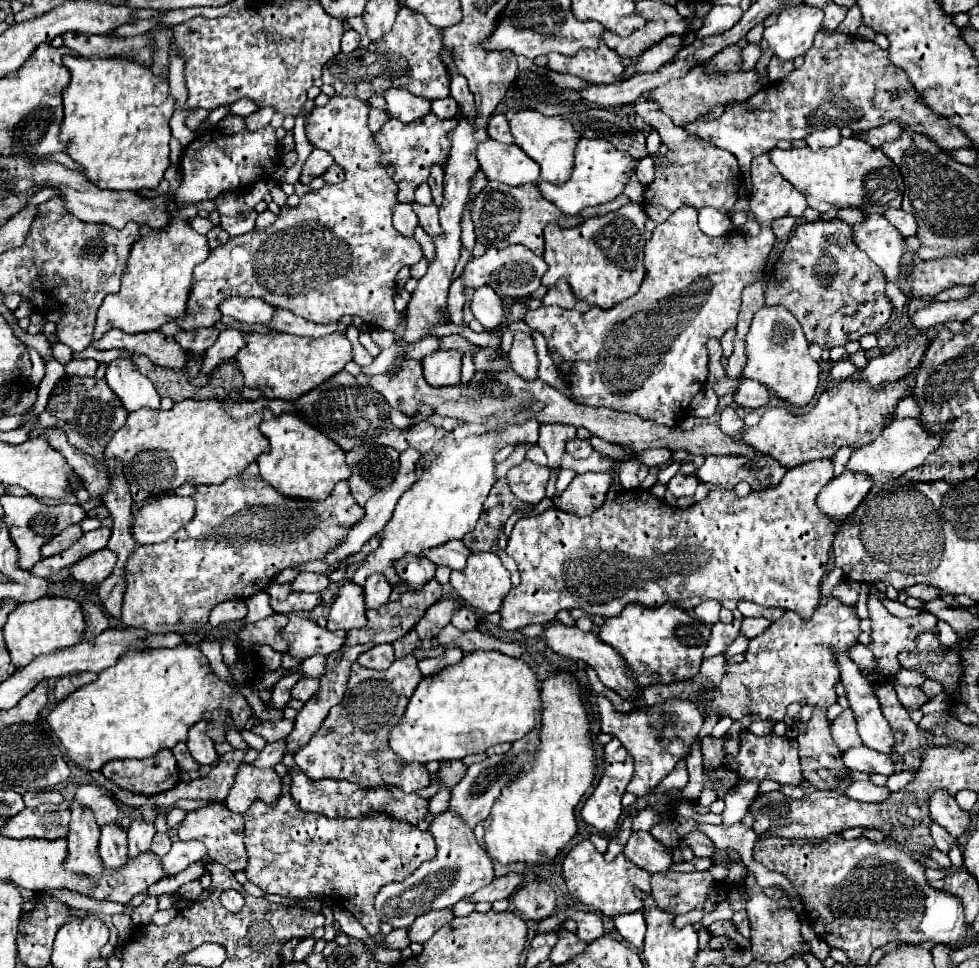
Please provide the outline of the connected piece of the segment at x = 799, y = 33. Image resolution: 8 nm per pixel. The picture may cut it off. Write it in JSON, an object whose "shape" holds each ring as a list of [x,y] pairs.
{"shape":[[[795,5],[779,11],[775,25],[767,27],[763,37],[781,61],[805,55],[817,31],[823,27],[823,11],[813,5]]]}

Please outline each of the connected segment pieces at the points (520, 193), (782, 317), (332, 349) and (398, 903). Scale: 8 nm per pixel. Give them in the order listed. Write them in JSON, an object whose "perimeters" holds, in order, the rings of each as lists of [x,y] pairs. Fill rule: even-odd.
{"perimeters":[[[[489,181],[483,193],[475,199],[475,207],[473,207],[473,223],[475,223],[477,241],[481,241],[485,247],[495,247],[495,249],[521,243],[541,255],[543,253],[543,229],[545,225],[557,223],[557,221],[571,221],[571,219],[565,217],[551,201],[547,201],[541,195],[537,183],[511,187],[499,181]]],[[[765,305],[753,315],[751,329],[747,333],[747,365],[743,367],[743,377],[759,381],[785,403],[807,407],[819,381],[819,363],[807,355],[807,347],[809,343],[803,337],[799,321],[795,321],[795,317],[791,317],[783,307]]],[[[247,333],[245,345],[237,353],[239,371],[243,373],[243,383],[251,389],[259,389],[267,399],[289,399],[295,401],[311,387],[321,385],[333,373],[339,373],[345,363],[353,359],[353,349],[343,333],[333,333],[327,337],[297,337],[289,333],[259,335]]],[[[445,811],[437,815],[429,831],[437,843],[437,855],[415,869],[415,873],[411,873],[407,879],[383,885],[383,889],[375,897],[375,911],[379,915],[379,921],[385,921],[393,927],[411,925],[419,915],[433,909],[453,907],[457,901],[473,895],[477,889],[489,885],[495,879],[489,855],[477,845],[473,831],[467,829],[467,825],[463,825],[463,821],[455,817],[455,813]]]]}

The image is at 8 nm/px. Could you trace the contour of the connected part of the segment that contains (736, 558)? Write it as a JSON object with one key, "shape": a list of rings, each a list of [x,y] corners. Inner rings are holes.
{"shape":[[[821,459],[821,461],[811,461],[811,463],[803,463],[803,465],[797,465],[797,467],[789,469],[785,473],[783,481],[779,483],[779,487],[753,491],[747,497],[737,497],[731,487],[711,487],[709,495],[703,501],[699,501],[699,503],[695,503],[687,509],[671,507],[665,501],[659,501],[657,497],[653,497],[647,489],[637,487],[637,489],[631,489],[631,491],[619,491],[615,499],[605,501],[595,513],[585,515],[585,517],[577,517],[573,513],[563,513],[563,511],[557,511],[557,509],[551,507],[537,517],[521,519],[513,527],[513,531],[509,535],[509,541],[507,541],[507,549],[505,549],[507,555],[511,555],[515,559],[517,567],[519,567],[521,583],[517,587],[513,587],[509,591],[509,595],[505,597],[505,603],[501,607],[499,627],[505,629],[505,631],[515,631],[515,629],[521,629],[521,627],[533,625],[533,623],[547,623],[547,621],[555,619],[555,615],[561,609],[583,609],[589,615],[609,619],[609,617],[617,617],[623,611],[623,607],[629,605],[629,603],[639,603],[643,607],[659,607],[659,605],[665,605],[669,601],[669,603],[675,603],[679,609],[689,611],[689,609],[695,609],[701,601],[707,601],[707,599],[715,599],[715,601],[747,599],[747,601],[753,601],[753,603],[763,605],[763,607],[781,607],[781,609],[795,611],[801,617],[813,617],[815,607],[819,605],[819,599],[821,599],[821,579],[825,575],[825,567],[827,567],[827,559],[829,559],[827,555],[829,555],[833,537],[841,531],[841,527],[845,523],[845,521],[833,523],[816,505],[817,494],[833,477],[833,463],[829,459]]]}

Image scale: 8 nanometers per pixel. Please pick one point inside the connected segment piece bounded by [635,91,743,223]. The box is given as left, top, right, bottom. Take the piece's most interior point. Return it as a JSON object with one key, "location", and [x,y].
{"location":[694,172]}

